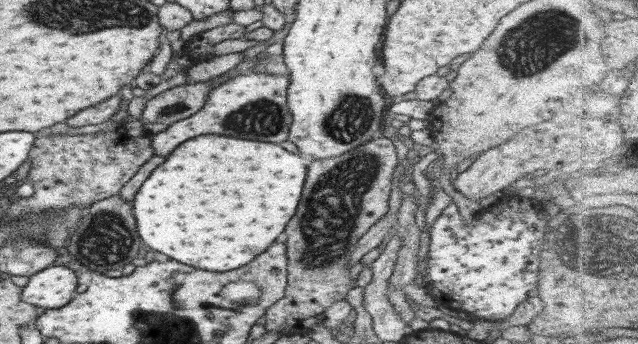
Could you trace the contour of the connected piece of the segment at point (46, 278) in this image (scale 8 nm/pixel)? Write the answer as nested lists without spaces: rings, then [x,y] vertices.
[[[56,262],[28,278],[20,299],[39,310],[60,309],[71,301],[77,285],[74,272]]]

